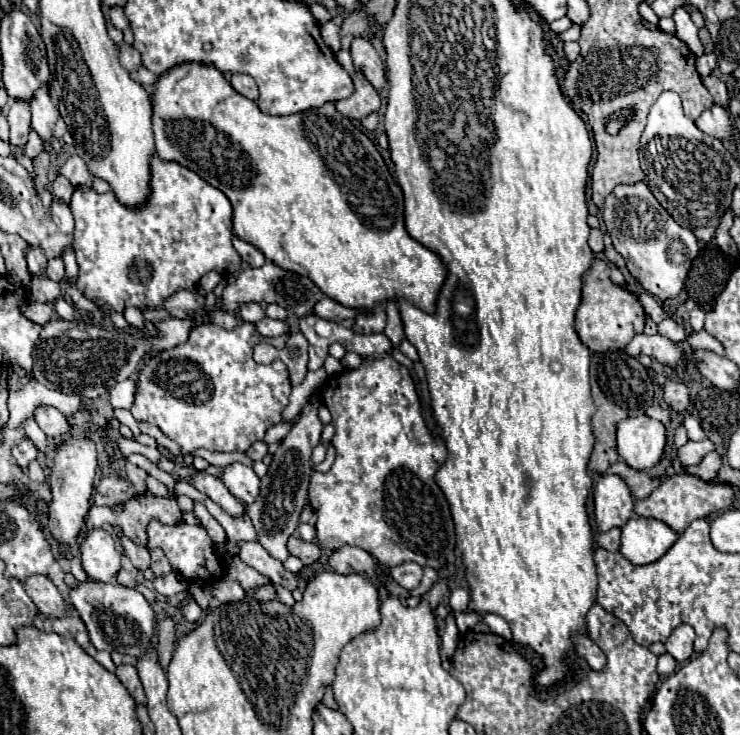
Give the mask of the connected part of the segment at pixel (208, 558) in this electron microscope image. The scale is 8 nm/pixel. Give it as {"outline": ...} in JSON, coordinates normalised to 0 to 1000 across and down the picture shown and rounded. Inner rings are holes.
{"outline":[[[205,707],[200,713],[200,748],[208,748],[208,746],[219,746],[224,751],[232,773],[238,778],[243,778],[251,789],[270,786],[276,792],[289,792],[292,786],[300,784],[303,765],[295,756],[289,737],[284,735],[284,729],[278,727],[278,721],[273,716],[257,716],[257,713],[224,716],[224,713]]]}

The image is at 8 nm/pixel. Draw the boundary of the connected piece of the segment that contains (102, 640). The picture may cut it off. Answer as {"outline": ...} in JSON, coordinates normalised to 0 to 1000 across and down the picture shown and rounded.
{"outline":[[[119,786],[116,792],[103,792],[103,797],[92,803],[89,816],[108,833],[108,841],[119,854],[122,871],[132,884],[143,884],[143,887],[157,884],[162,890],[173,890],[184,895],[192,893],[192,887],[197,887],[197,876],[203,876],[208,865],[211,841],[200,816],[181,800]]]}

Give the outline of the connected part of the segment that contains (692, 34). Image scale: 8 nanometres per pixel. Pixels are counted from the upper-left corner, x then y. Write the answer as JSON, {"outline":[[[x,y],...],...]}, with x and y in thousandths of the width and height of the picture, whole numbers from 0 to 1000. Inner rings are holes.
{"outline":[[[916,11],[908,19],[911,30],[914,30],[914,49],[927,57],[927,63],[932,68],[938,68],[938,54],[943,54],[943,38],[938,35],[938,30],[932,27],[932,19],[924,11]]]}

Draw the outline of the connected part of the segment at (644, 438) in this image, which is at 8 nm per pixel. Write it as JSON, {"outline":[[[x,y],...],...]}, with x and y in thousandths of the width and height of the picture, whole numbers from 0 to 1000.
{"outline":[[[873,563],[846,569],[835,577],[835,618],[859,639],[884,637],[900,610],[900,582]]]}

